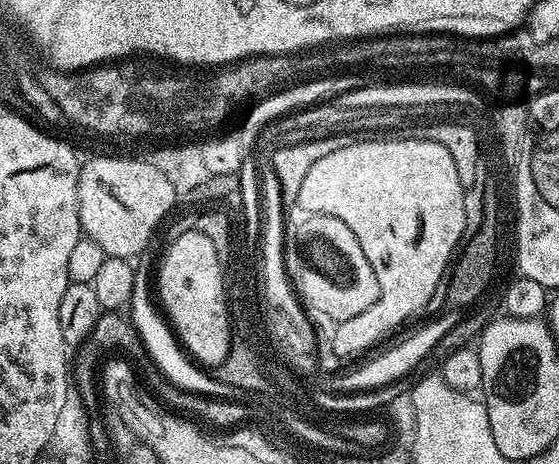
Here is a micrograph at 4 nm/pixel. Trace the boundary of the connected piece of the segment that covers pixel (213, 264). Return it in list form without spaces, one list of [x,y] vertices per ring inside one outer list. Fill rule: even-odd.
[[[194,229],[184,230],[179,233],[175,250],[164,254],[161,261],[163,264],[157,267],[157,299],[174,334],[191,359],[208,368],[217,368],[230,351],[231,320],[228,318],[228,296],[224,294],[222,267],[213,242]]]

